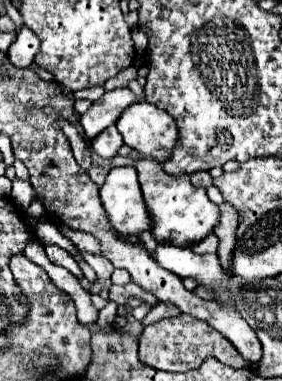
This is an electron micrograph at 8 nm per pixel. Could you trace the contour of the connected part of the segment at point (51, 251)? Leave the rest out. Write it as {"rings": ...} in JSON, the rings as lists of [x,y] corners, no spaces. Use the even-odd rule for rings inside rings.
{"rings":[[[46,244],[44,246],[46,248],[46,256],[48,256],[48,260],[52,262],[52,264],[56,264],[56,266],[62,266],[62,268],[66,268],[66,270],[70,270],[76,278],[80,278],[80,284],[82,284],[82,288],[84,290],[90,290],[90,286],[88,286],[88,280],[84,278],[84,274],[82,274],[82,270],[80,270],[80,266],[78,266],[78,262],[66,252],[66,250],[62,250],[62,248],[58,248],[56,244]]]}

